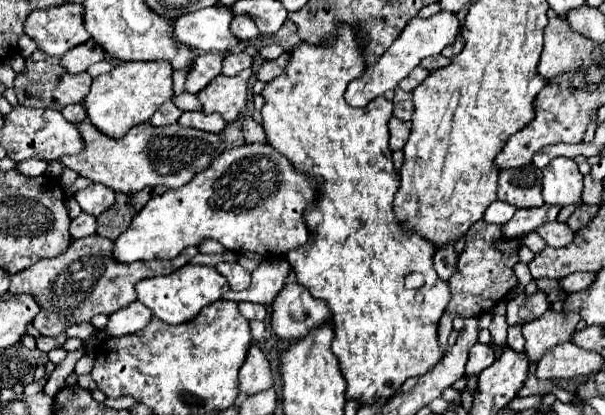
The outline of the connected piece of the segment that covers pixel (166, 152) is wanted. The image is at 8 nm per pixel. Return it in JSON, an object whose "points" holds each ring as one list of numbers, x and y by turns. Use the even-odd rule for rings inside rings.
{"points":[[88,121,76,123,76,127,86,147,78,155,66,155,58,161,78,175,92,179,94,183,102,183,114,191,128,195,144,189,146,185,166,185,170,189,178,189,186,185,198,171,206,169,210,161,220,153,218,135,182,127,176,123,162,127,140,123,132,127,122,139,110,139]]}

